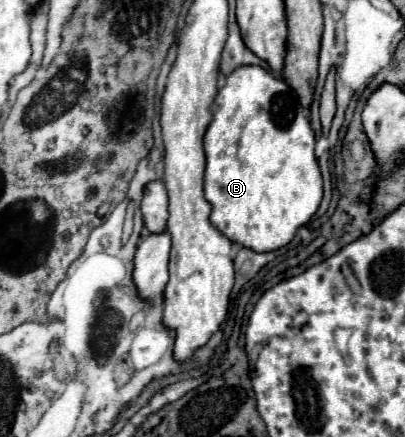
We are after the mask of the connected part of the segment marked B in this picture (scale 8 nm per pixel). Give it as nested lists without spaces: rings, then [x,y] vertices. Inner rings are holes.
[[[245,65],[235,69],[231,75],[227,75],[225,79],[225,87],[219,89],[215,103],[213,103],[213,121],[205,133],[205,155],[207,155],[207,169],[205,169],[205,199],[211,203],[211,223],[229,239],[235,241],[255,253],[267,253],[267,251],[275,251],[279,247],[285,247],[287,243],[293,241],[295,233],[299,227],[303,227],[305,223],[309,223],[309,219],[315,215],[315,211],[319,209],[319,203],[323,199],[323,179],[321,179],[321,171],[313,153],[315,147],[315,137],[313,137],[313,129],[309,125],[307,119],[307,111],[301,107],[295,91],[291,91],[291,87],[287,87],[287,83],[283,79],[277,79],[273,73],[265,71],[263,67],[255,67],[255,65]]]

